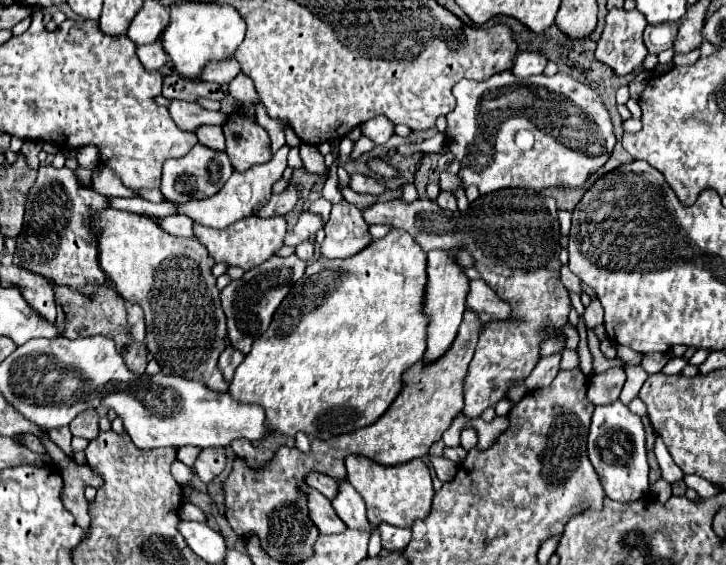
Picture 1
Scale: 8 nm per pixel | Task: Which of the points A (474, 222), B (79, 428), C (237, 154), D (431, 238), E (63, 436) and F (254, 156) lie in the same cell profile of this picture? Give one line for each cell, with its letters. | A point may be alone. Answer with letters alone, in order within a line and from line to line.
A D
B
C F
E

